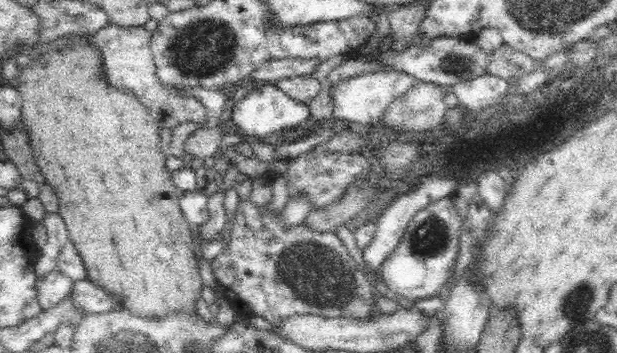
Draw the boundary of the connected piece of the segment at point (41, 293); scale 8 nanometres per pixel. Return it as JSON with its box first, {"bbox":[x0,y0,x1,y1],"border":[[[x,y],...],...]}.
{"bbox":[35,271,73,311],"border":[[[51,271],[45,278],[37,278],[35,290],[42,311],[49,311],[70,295],[73,281],[59,271]]]}

